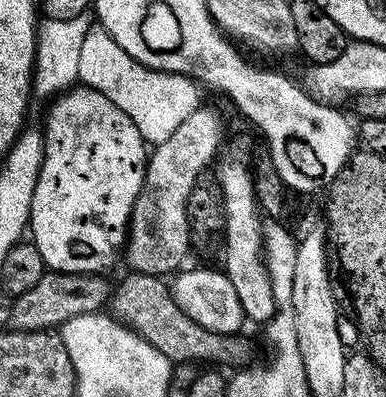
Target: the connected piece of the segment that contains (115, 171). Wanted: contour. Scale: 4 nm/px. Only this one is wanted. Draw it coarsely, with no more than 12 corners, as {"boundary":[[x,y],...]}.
{"boundary":[[75,85],[49,105],[28,235],[49,270],[123,254],[148,144]]}

